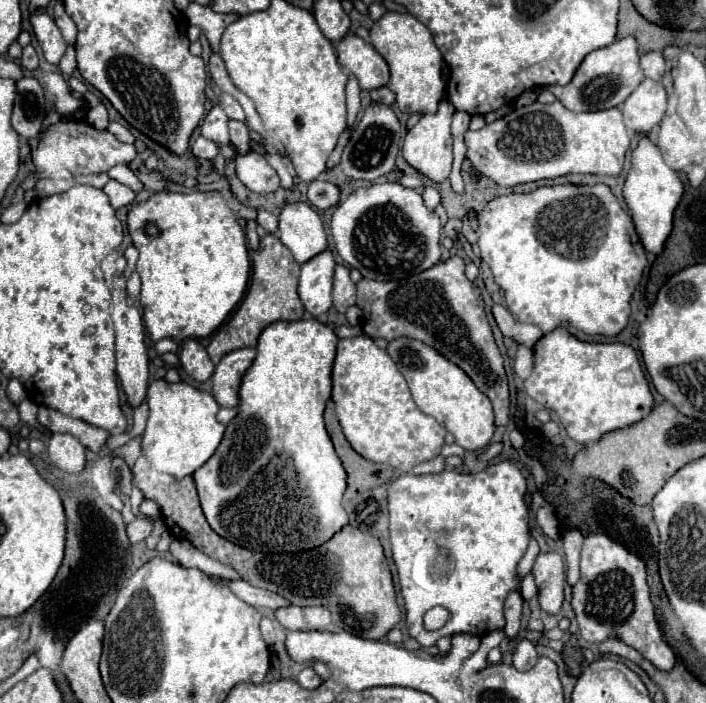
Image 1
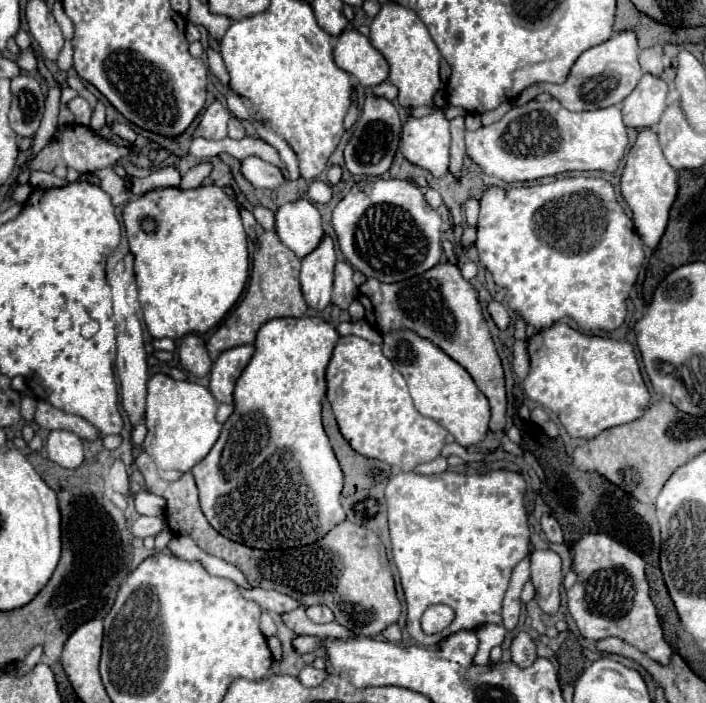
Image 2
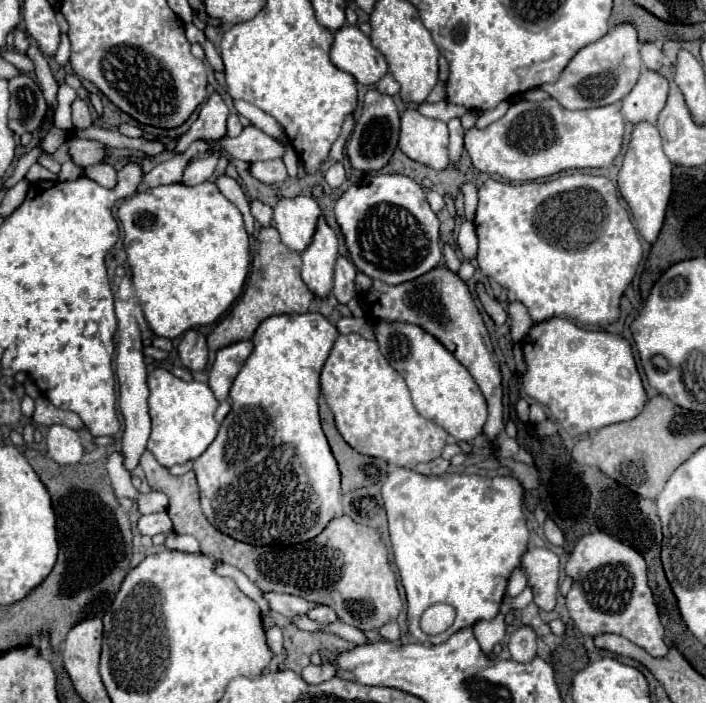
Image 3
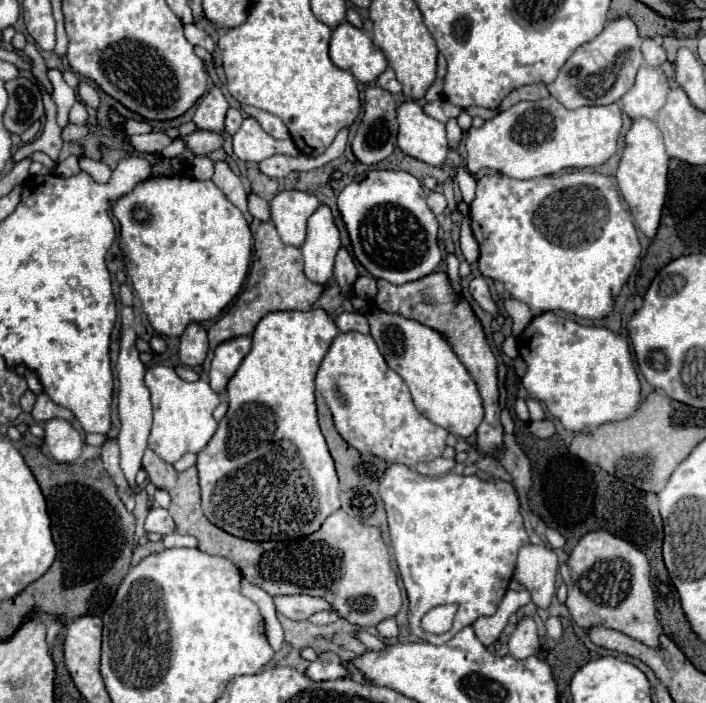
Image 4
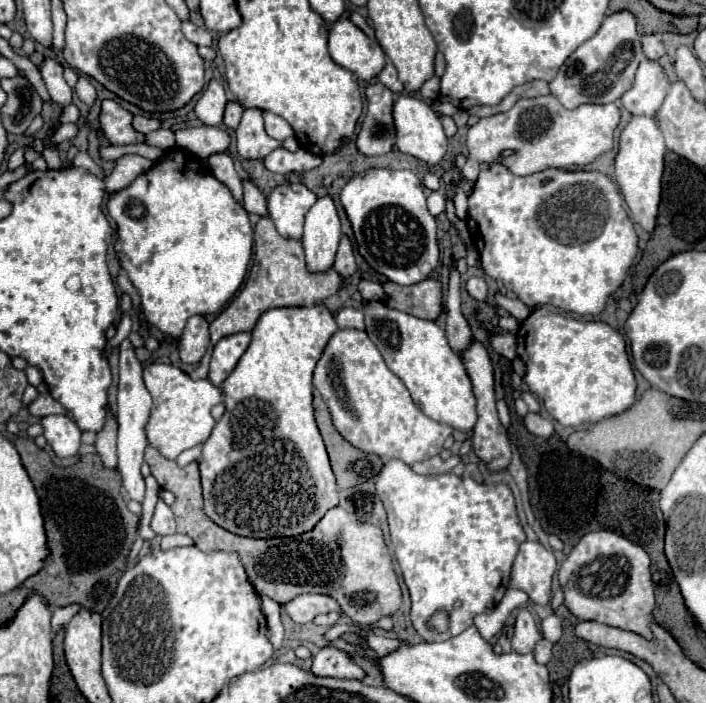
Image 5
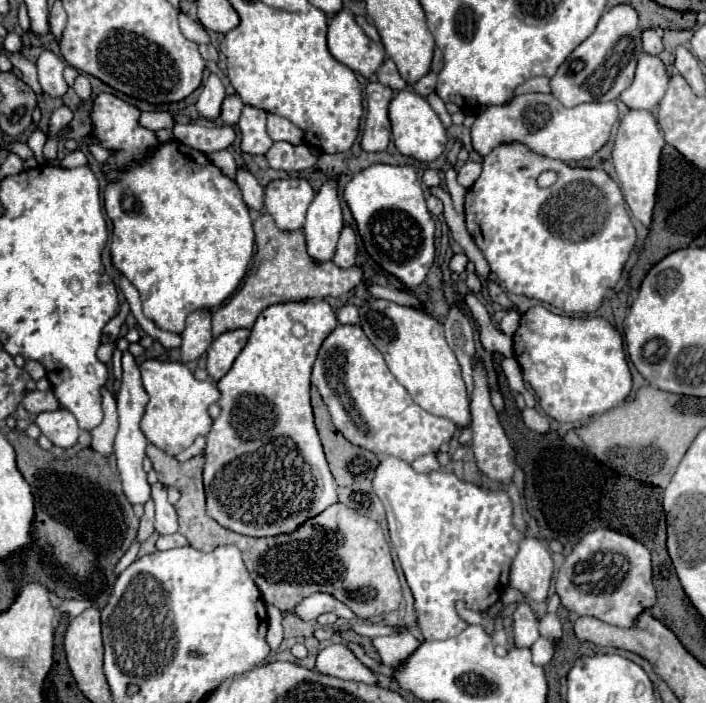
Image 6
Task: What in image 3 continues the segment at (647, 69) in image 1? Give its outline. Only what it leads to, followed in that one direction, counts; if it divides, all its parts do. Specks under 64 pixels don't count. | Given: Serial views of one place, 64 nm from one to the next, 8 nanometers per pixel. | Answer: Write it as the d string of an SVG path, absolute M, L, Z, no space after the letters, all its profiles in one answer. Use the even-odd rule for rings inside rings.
M646 42L646 44L642 44L640 54L642 54L642 62L644 62L646 68L660 70L660 66L664 62L664 52L662 52L662 48L660 48L658 42Z

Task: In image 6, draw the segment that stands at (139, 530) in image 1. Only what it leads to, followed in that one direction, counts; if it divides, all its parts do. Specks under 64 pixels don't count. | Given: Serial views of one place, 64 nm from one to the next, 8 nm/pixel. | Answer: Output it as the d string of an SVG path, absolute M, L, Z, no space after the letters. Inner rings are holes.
M156 482L152 486L152 498L156 502L156 532L174 534L178 530L178 516L176 516L176 508L168 502L166 486Z

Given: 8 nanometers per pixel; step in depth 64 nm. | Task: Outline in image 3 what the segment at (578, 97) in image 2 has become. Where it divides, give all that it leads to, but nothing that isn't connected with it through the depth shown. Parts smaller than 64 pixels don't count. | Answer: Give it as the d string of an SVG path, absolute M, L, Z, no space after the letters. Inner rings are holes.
M622 22L608 30L606 36L600 40L584 46L576 52L576 56L568 62L562 76L552 82L544 84L542 90L546 90L552 98L556 98L564 108L568 110L582 110L582 108L598 108L608 106L618 100L622 100L636 84L642 60L640 60L640 40L636 34L636 28L630 22Z

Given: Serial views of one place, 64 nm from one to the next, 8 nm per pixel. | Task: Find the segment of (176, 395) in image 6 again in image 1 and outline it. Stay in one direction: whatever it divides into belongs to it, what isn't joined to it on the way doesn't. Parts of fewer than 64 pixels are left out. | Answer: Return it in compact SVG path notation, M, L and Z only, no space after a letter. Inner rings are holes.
M164 378L150 382L146 402L150 408L150 416L142 436L144 456L160 472L174 474L176 478L192 474L212 456L222 440L226 426L216 420L216 412L220 408L218 402L206 390L200 390L186 382L172 384Z

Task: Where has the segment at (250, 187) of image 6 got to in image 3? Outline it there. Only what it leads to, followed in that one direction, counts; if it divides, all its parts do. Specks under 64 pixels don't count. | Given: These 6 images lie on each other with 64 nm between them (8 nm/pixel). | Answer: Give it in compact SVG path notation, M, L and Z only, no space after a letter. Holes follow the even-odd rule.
M252 200L250 202L252 208L252 216L262 224L262 226L270 226L272 224L272 208L260 200Z

